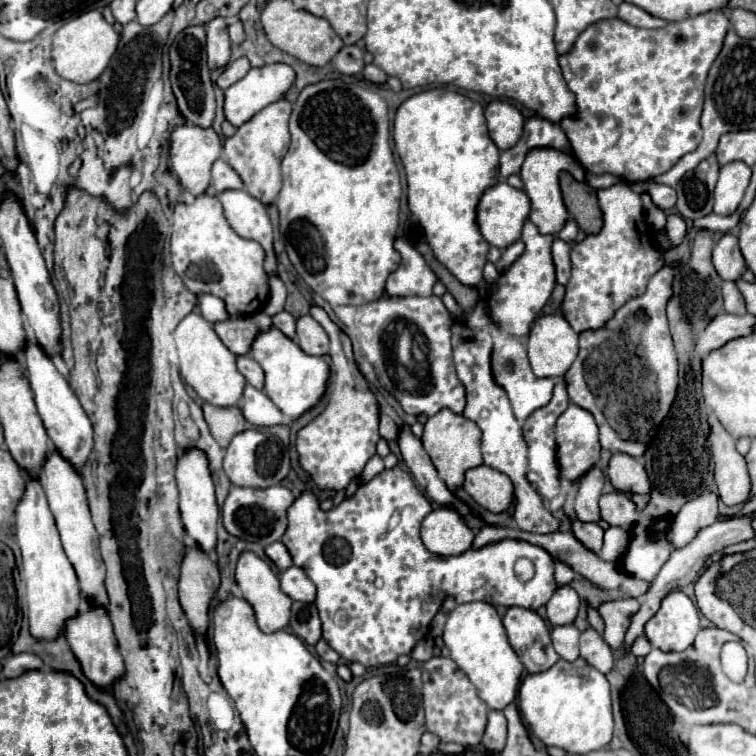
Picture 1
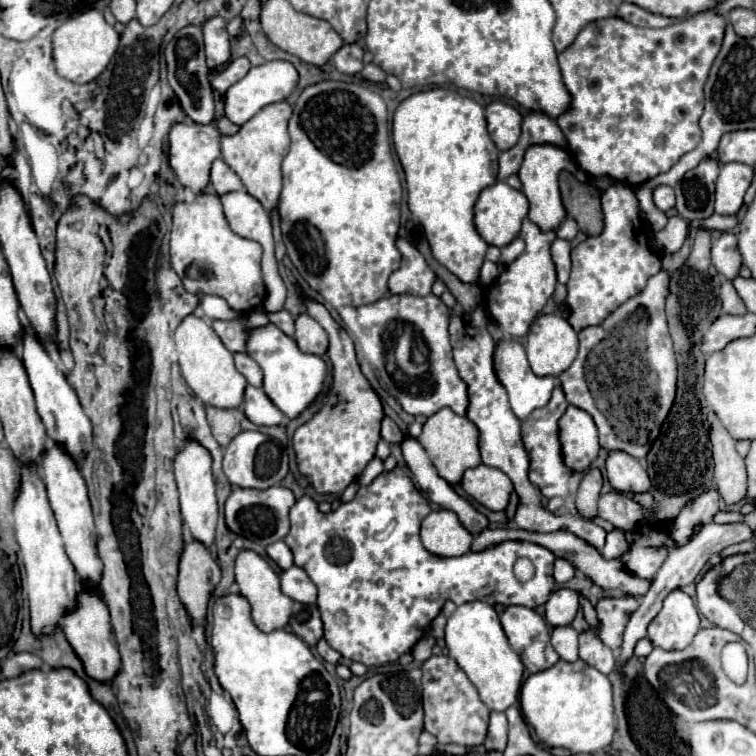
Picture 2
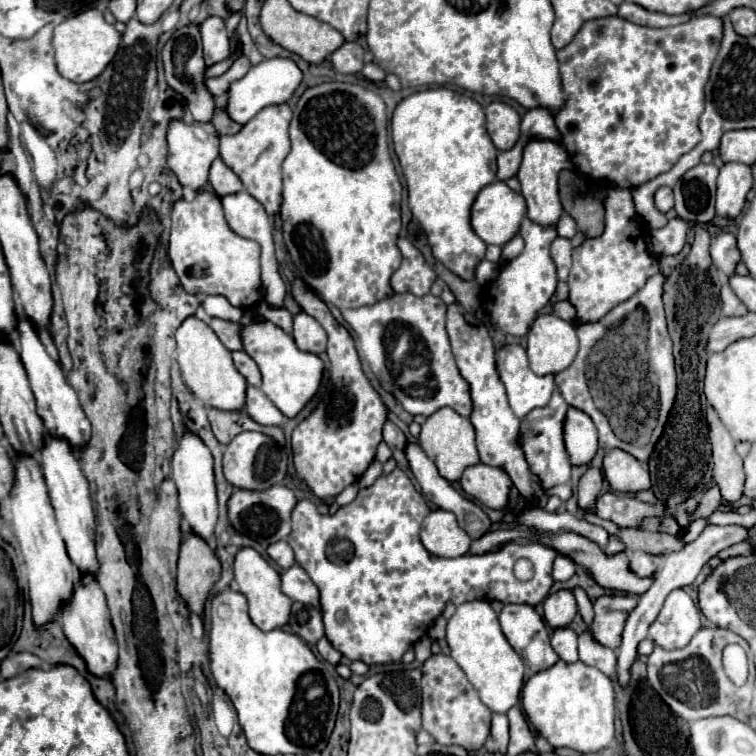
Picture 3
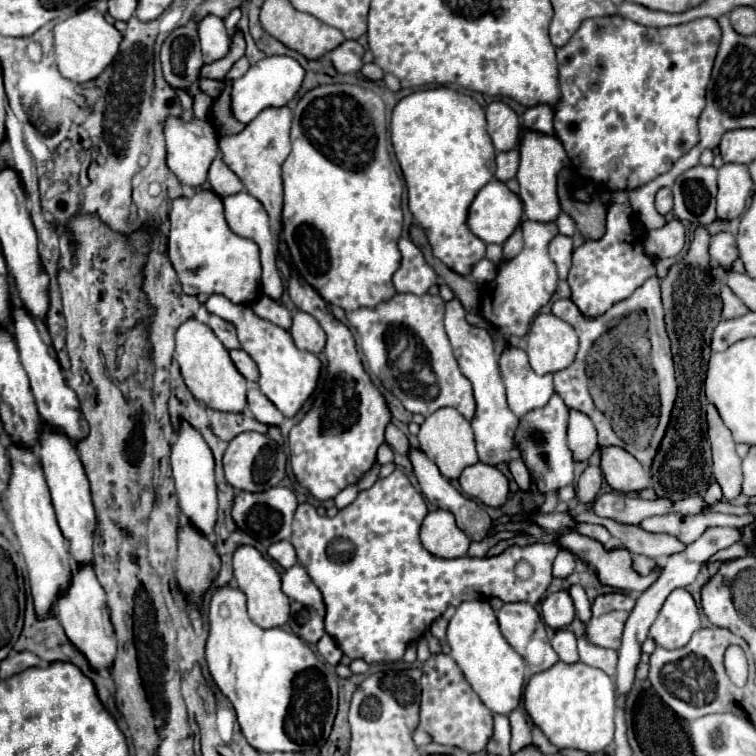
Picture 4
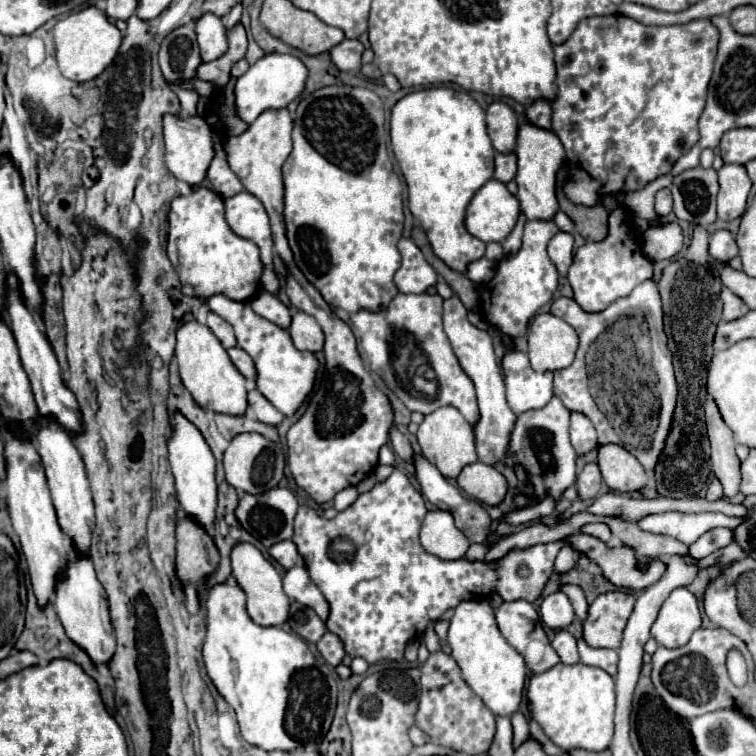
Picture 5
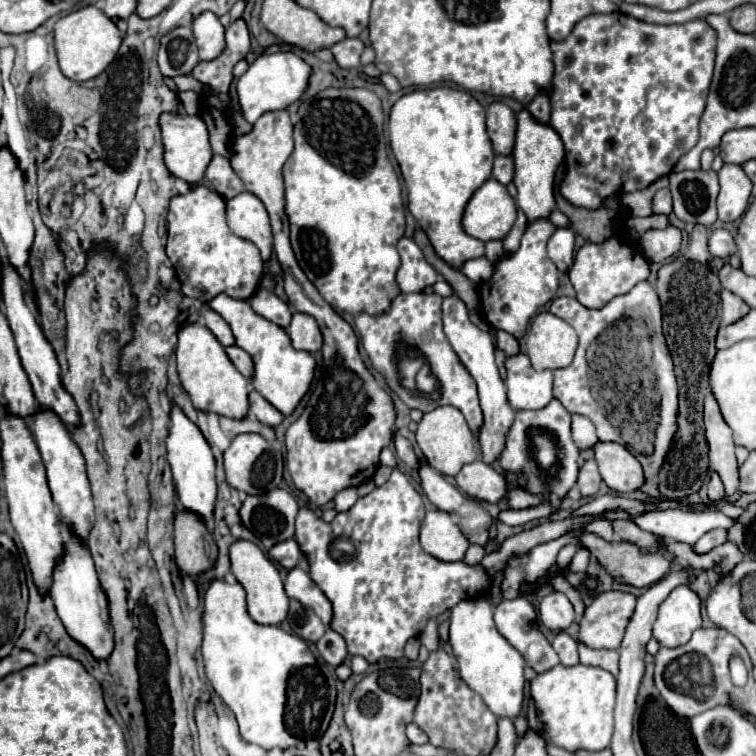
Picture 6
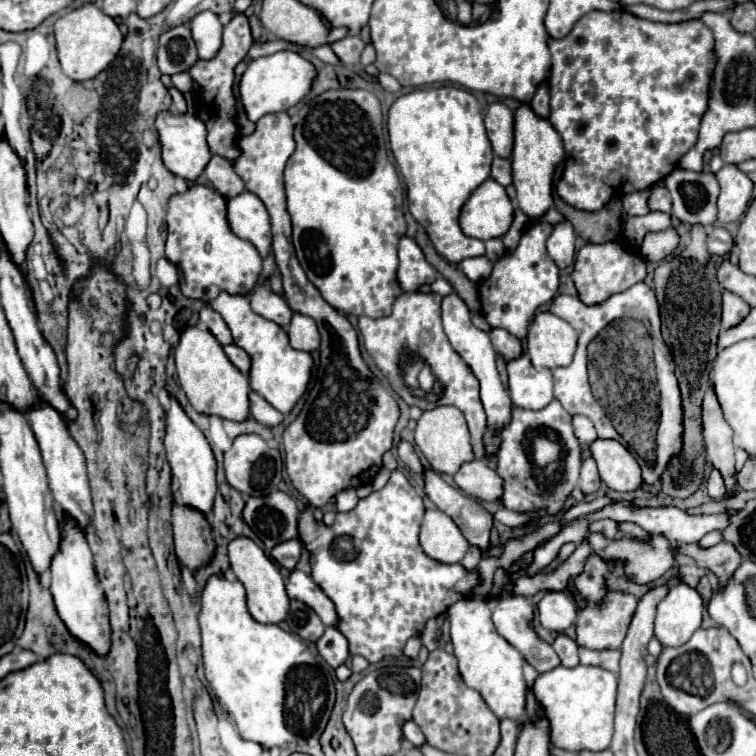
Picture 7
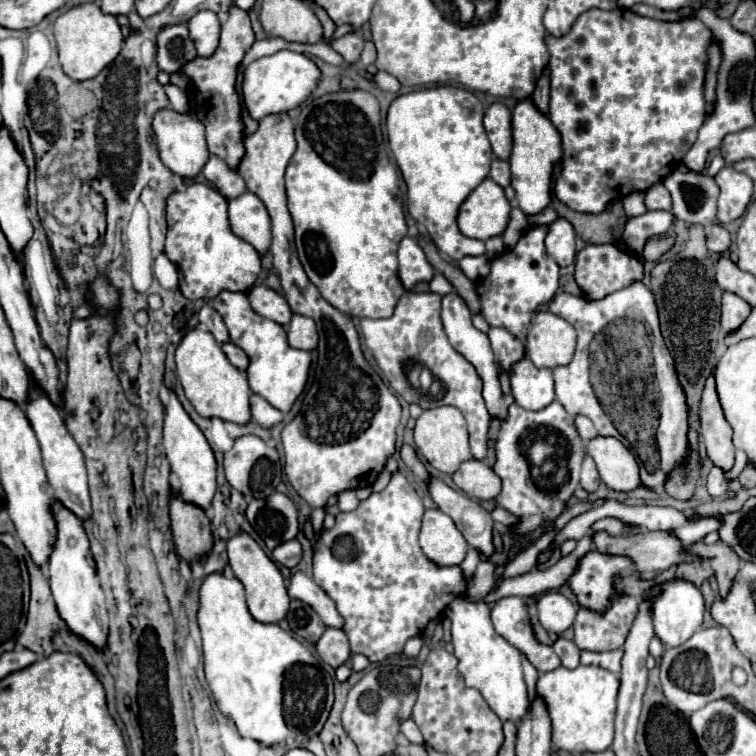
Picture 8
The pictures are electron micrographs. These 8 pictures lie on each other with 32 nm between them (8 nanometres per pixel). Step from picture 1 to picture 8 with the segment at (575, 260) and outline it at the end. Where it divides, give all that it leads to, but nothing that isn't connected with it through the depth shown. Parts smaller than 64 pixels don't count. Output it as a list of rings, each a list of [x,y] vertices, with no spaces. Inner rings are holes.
[[[588,244],[584,250],[576,254],[576,272],[574,278],[578,286],[584,290],[584,296],[588,300],[604,298],[606,294],[626,288],[642,278],[642,260],[636,256],[628,256],[614,244],[604,244],[604,246],[592,246]]]

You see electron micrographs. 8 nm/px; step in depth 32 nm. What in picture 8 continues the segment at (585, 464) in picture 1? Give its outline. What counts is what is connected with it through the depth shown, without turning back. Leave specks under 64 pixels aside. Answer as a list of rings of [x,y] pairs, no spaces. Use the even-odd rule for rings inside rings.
[[[576,416],[576,428],[578,428],[582,440],[586,440],[586,442],[598,434],[594,424],[592,424],[592,420],[588,420],[586,416]]]

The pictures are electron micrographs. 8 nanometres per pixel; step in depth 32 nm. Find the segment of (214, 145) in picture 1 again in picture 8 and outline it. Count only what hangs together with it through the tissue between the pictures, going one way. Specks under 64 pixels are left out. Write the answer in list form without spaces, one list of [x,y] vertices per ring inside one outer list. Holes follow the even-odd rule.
[[[164,108],[164,110],[156,112],[156,116],[152,120],[152,132],[156,136],[160,160],[174,174],[180,174],[184,178],[194,178],[202,170],[206,160],[210,158],[208,146],[206,146],[206,140],[204,140],[204,126],[190,114],[180,114],[176,110]]]

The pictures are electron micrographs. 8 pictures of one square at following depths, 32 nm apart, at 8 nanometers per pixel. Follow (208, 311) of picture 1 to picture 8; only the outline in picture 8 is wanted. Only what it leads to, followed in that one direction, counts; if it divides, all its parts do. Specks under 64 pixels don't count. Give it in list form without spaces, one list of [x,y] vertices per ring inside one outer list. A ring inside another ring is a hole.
[[[220,292],[210,302],[210,306],[216,308],[216,312],[224,318],[228,332],[230,332],[230,340],[236,346],[240,346],[250,358],[250,366],[246,370],[250,390],[254,394],[262,396],[264,400],[268,400],[280,412],[288,412],[290,406],[294,404],[294,400],[300,396],[300,392],[306,386],[310,354],[306,350],[292,348],[288,344],[286,332],[280,324],[252,312],[252,308],[248,304],[248,296],[244,292]]]

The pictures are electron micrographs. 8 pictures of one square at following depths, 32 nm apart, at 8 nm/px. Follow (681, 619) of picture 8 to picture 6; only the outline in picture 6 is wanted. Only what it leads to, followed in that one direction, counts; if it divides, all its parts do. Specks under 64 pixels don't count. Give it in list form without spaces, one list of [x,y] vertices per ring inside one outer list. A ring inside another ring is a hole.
[[[676,586],[658,608],[654,622],[654,638],[660,646],[676,648],[692,638],[692,632],[702,626],[702,600],[688,586]]]

